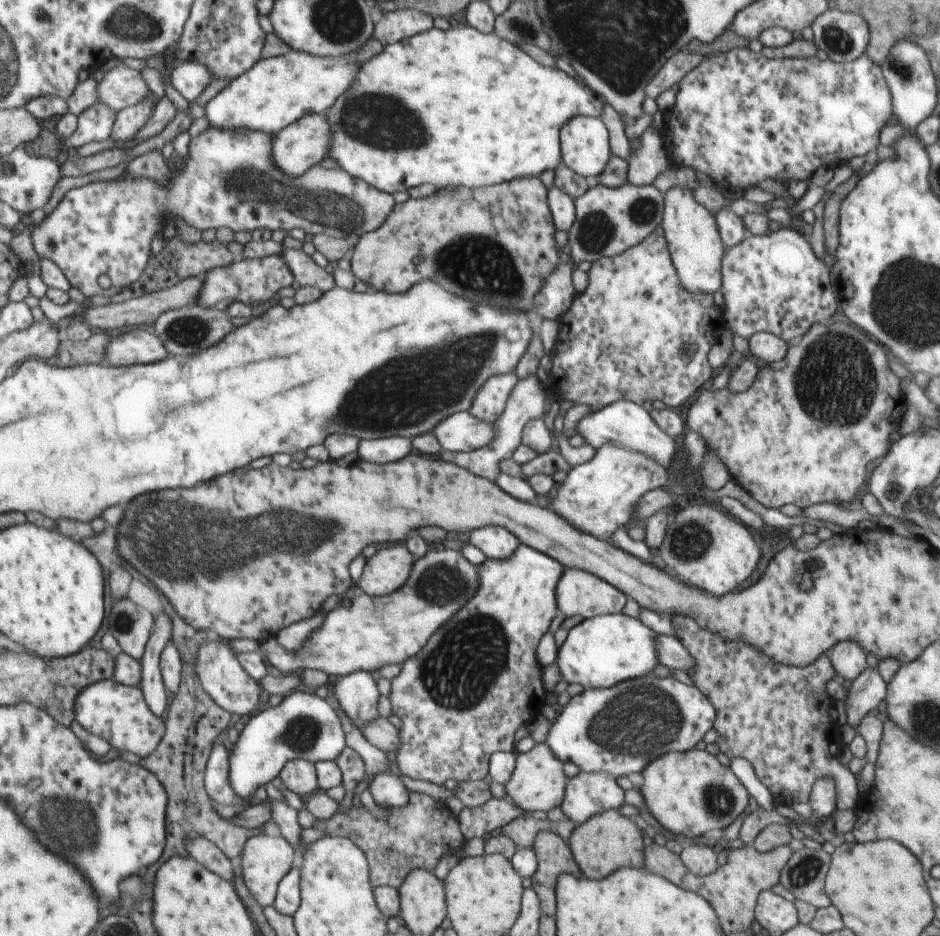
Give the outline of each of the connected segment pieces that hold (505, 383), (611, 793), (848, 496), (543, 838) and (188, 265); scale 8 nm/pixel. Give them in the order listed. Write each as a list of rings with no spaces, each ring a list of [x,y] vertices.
[[[514,372],[491,376],[476,393],[468,410],[470,414],[494,424],[502,416],[517,380]]]
[[[580,771],[567,779],[560,808],[566,819],[579,826],[604,811],[621,808],[623,804],[624,791],[616,783],[616,778]]]
[[[848,318],[844,322],[834,322],[828,325],[824,323],[816,323],[812,328],[804,334],[799,342],[789,345],[787,355],[779,360],[774,365],[760,365],[760,370],[754,379],[754,382],[743,391],[731,391],[728,386],[720,390],[708,388],[702,390],[702,393],[688,408],[686,414],[685,426],[687,432],[698,432],[706,441],[706,448],[708,452],[712,452],[714,456],[718,456],[722,460],[722,464],[726,466],[726,470],[730,472],[730,476],[752,496],[766,508],[780,508],[787,504],[796,504],[802,509],[806,507],[817,505],[820,503],[832,503],[837,505],[844,505],[850,502],[856,492],[864,487],[866,482],[866,464],[876,460],[876,458],[883,458],[888,451],[888,438],[890,434],[900,428],[901,418],[905,406],[900,402],[900,382],[890,370],[888,370],[888,358],[884,354],[884,348],[870,340],[860,328],[856,328]]]
[[[539,832],[532,848],[537,854],[537,869],[531,876],[531,887],[540,899],[542,914],[554,917],[557,911],[557,878],[564,873],[578,878],[584,876],[574,860],[569,843],[556,833]]]
[[[175,236],[170,242],[165,243],[162,252],[147,266],[147,270],[145,270],[140,280],[124,289],[122,293],[112,297],[111,302],[120,304],[127,300],[150,294],[153,291],[170,288],[172,285],[178,284],[181,280],[199,275],[204,276],[209,270],[227,267],[236,260],[237,258],[228,250],[227,246],[217,240],[206,244],[201,239],[197,244],[187,245],[178,236]]]

